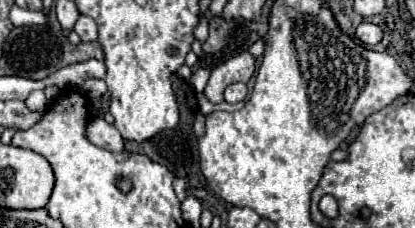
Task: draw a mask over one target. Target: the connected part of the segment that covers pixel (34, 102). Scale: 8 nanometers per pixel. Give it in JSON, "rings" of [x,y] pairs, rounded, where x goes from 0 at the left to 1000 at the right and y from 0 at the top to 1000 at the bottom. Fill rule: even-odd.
{"rings":[[[82,395],[82,404],[58,439],[58,456],[63,456],[72,482],[82,482],[82,491],[96,491],[96,482],[111,482],[111,474],[116,474],[116,439],[111,439],[111,421],[106,421],[101,395]]]}

